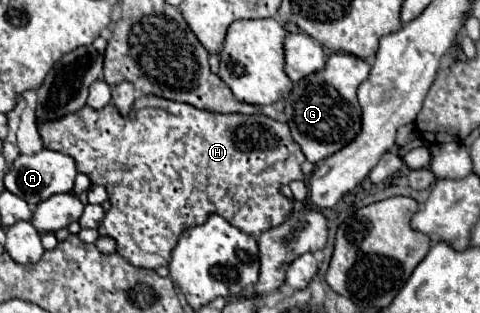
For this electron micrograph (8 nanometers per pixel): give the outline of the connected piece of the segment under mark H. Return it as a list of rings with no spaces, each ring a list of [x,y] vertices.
[[[145,95],[138,98],[127,117],[123,117],[113,105],[107,105],[103,111],[95,111],[95,109],[91,109],[91,107],[85,105],[75,115],[67,115],[67,119],[59,119],[55,123],[39,123],[39,133],[41,133],[43,143],[45,143],[47,149],[53,149],[53,151],[59,151],[59,153],[65,153],[65,155],[73,157],[79,173],[85,173],[91,179],[93,185],[103,185],[107,189],[109,201],[111,201],[111,209],[105,213],[105,219],[103,219],[103,223],[99,227],[101,229],[99,235],[113,237],[117,241],[117,253],[125,261],[129,261],[131,265],[143,267],[143,269],[157,269],[161,265],[169,265],[171,251],[175,249],[179,235],[185,229],[189,229],[189,227],[205,223],[207,217],[209,217],[209,213],[217,213],[217,215],[225,217],[233,227],[237,227],[237,229],[241,229],[243,233],[249,233],[249,235],[261,235],[269,227],[277,227],[293,211],[293,201],[287,199],[281,193],[281,187],[289,185],[295,179],[303,179],[301,163],[305,161],[305,155],[301,153],[301,149],[295,143],[295,139],[291,139],[287,123],[269,119],[267,115],[241,115],[241,113],[223,115],[223,113],[213,113],[213,111],[197,109],[193,105],[187,105],[187,103],[169,101],[168,99],[154,95]]]

